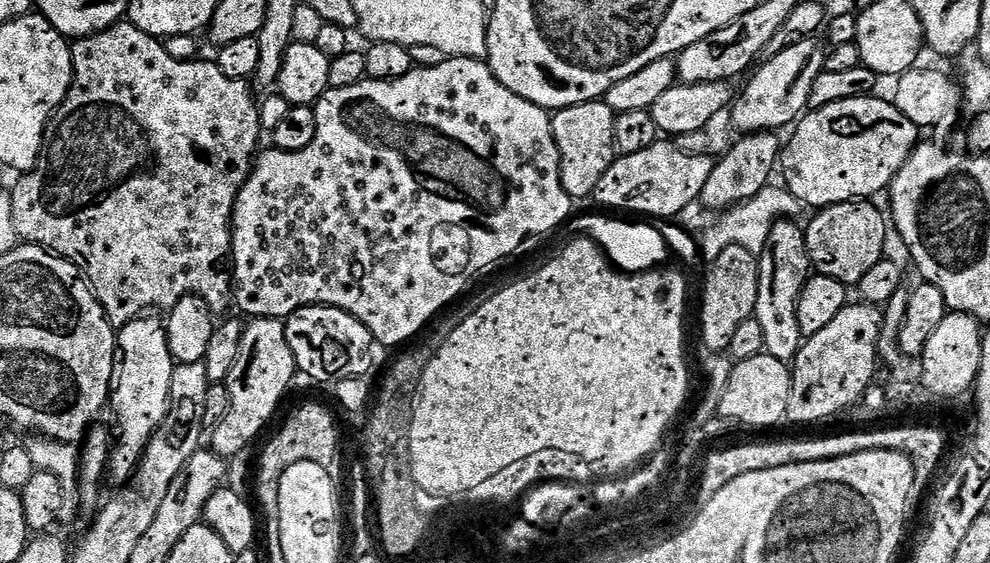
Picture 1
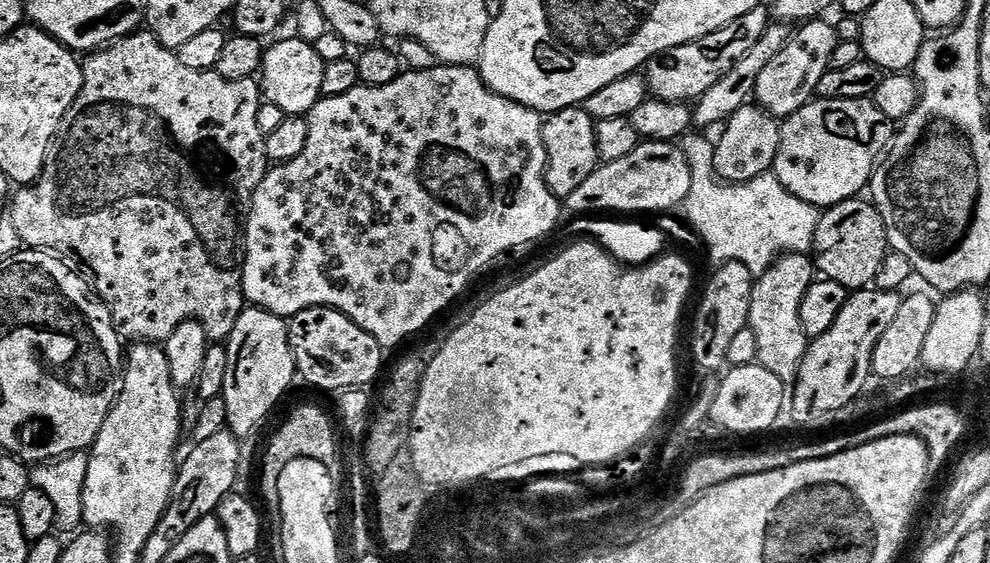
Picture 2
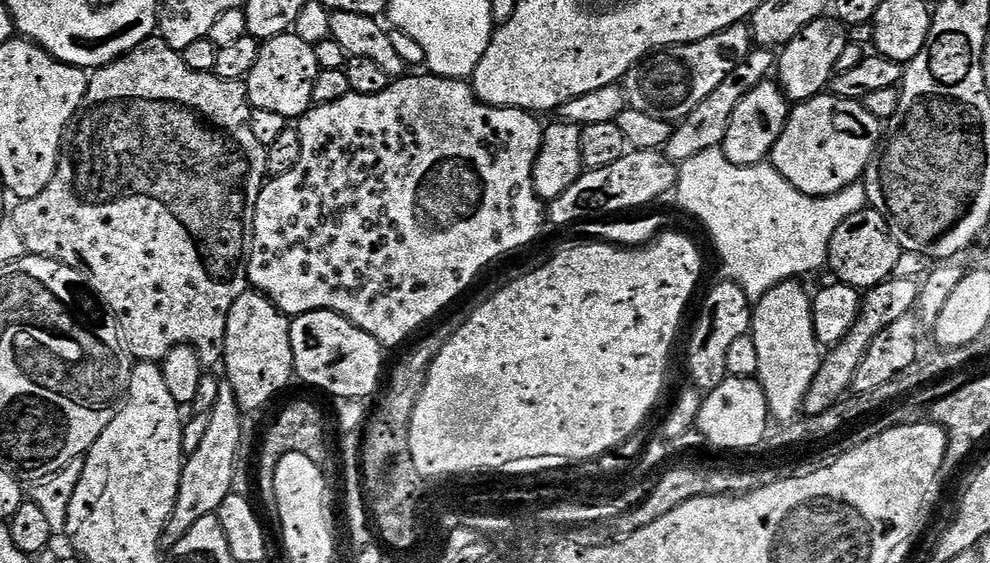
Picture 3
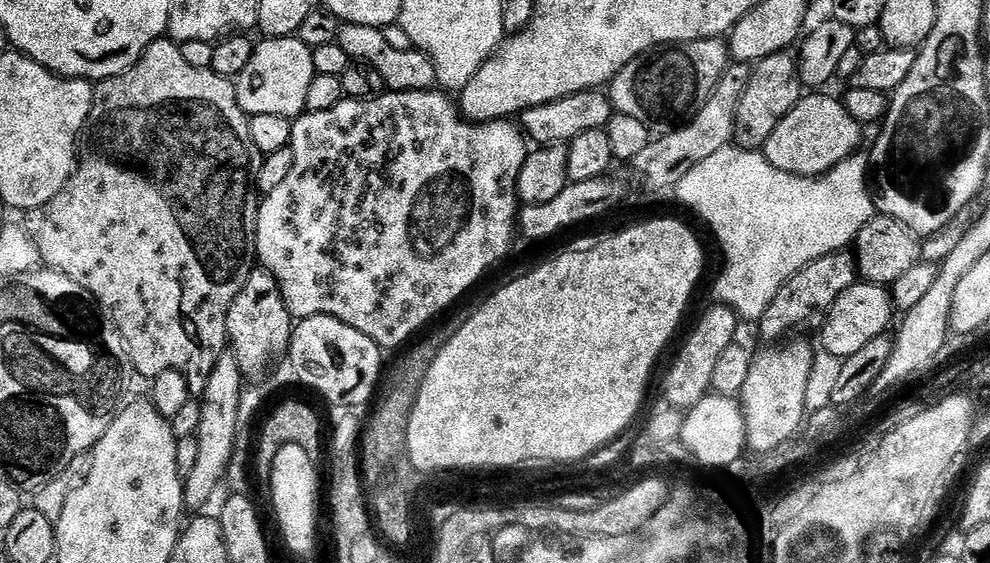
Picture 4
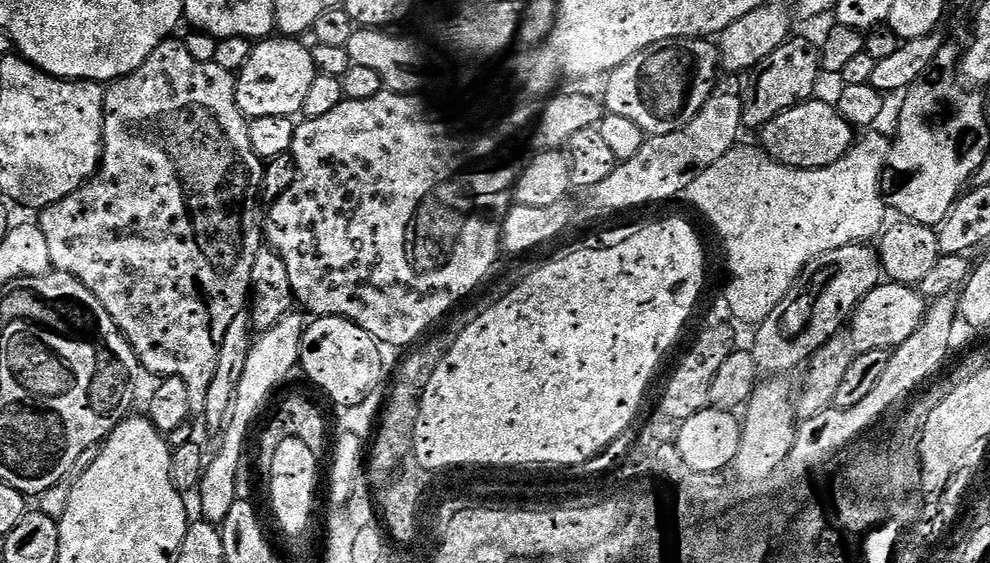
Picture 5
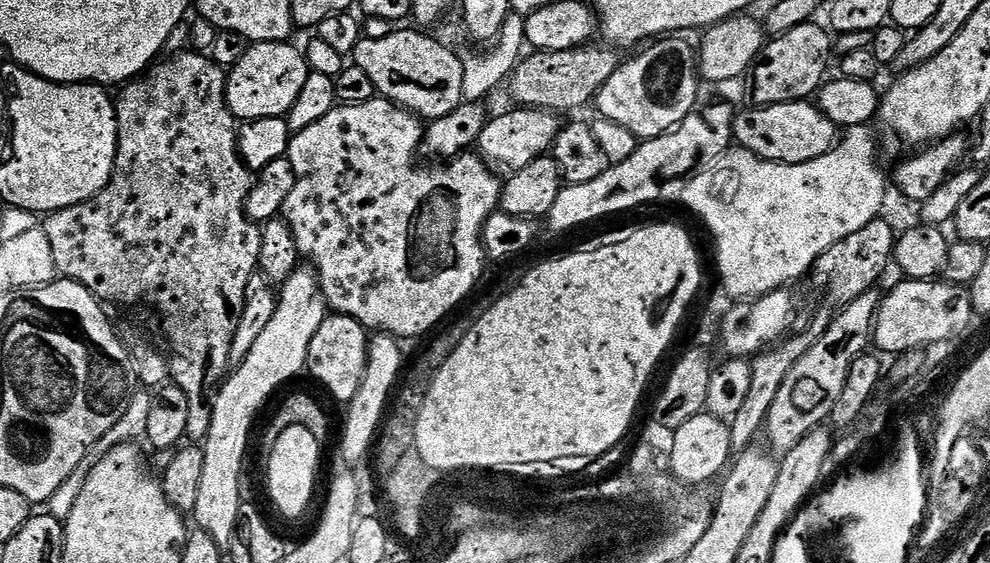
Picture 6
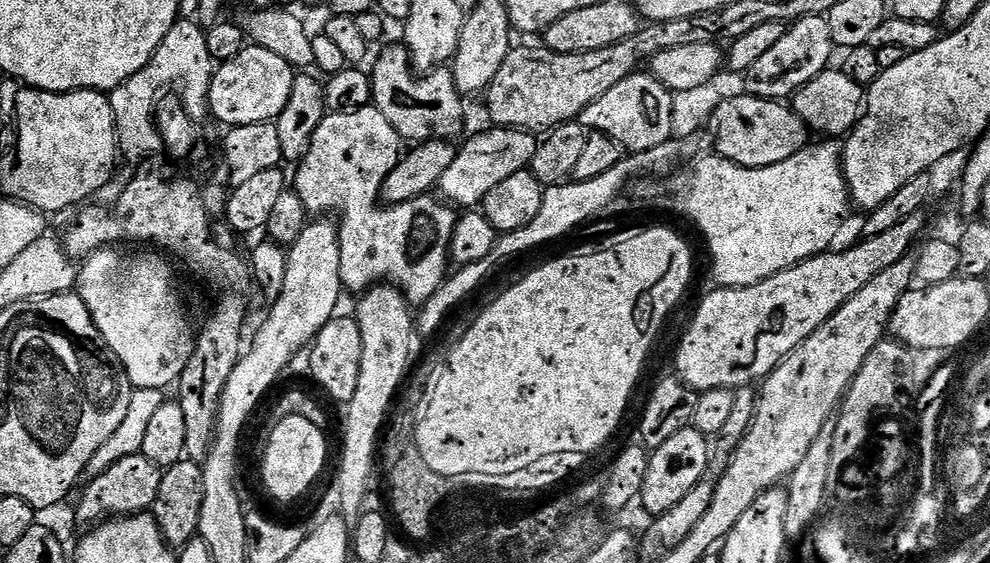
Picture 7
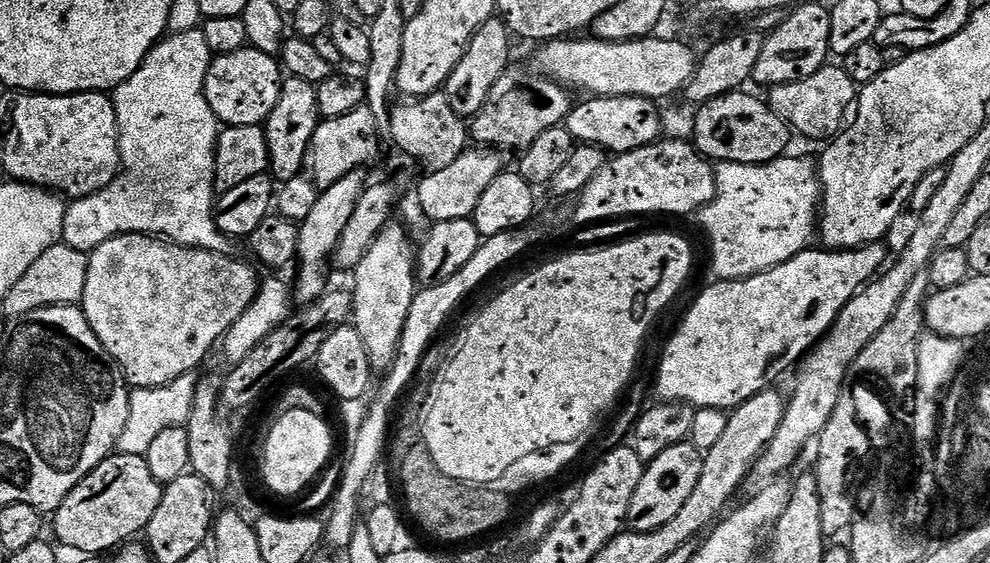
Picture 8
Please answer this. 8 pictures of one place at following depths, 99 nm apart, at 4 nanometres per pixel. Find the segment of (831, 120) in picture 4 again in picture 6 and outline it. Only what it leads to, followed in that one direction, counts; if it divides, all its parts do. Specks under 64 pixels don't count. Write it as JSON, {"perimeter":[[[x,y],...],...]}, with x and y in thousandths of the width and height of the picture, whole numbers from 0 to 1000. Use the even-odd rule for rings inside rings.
{"perimeter":[[[816,178],[779,185],[777,192],[764,188],[759,195],[761,199],[748,197],[744,204],[739,226],[739,247],[761,279],[781,284],[784,291],[809,291],[828,281],[846,254],[844,220],[838,217],[825,187]]]}

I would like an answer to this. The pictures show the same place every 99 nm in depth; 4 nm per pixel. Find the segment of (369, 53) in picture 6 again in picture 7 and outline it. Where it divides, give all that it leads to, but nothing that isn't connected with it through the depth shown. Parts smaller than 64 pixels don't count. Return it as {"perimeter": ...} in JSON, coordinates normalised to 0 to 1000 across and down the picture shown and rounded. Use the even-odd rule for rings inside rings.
{"perimeter":[[[401,75],[384,92],[380,108],[375,108],[374,133],[376,137],[376,185],[386,202],[390,202],[390,217],[398,224],[398,231],[408,252],[427,252],[430,249],[456,250],[469,227],[469,185],[467,169],[460,153],[460,140],[452,119],[445,117],[439,128],[424,133],[418,126],[416,103],[407,76]]]}

